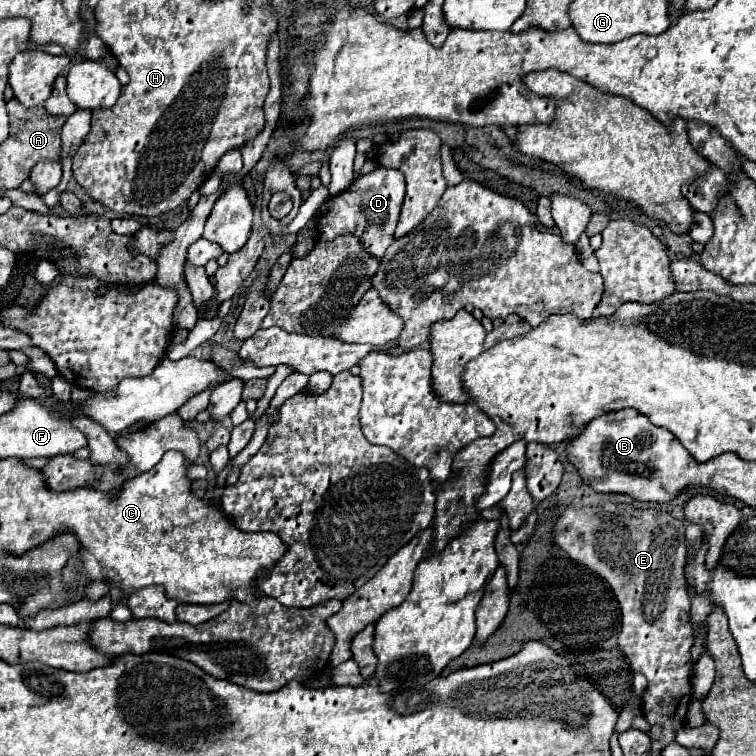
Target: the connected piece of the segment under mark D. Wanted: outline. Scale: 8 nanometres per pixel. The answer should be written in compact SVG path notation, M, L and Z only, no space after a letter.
M378 167L376 171L362 175L338 197L330 197L322 207L320 219L320 237L334 239L336 235L354 233L374 257L382 257L394 241L394 229L398 225L400 209L404 201L404 175L398 169Z

